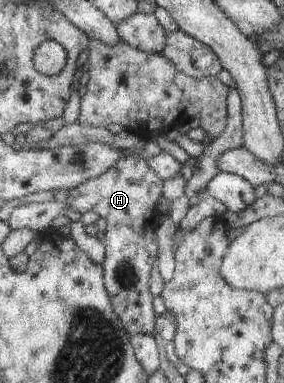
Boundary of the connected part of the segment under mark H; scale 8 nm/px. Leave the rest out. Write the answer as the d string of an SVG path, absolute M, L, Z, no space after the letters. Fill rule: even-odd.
M127 155L103 175L87 179L79 187L67 193L67 203L73 211L84 214L94 211L105 219L106 257L103 261L103 276L111 307L123 329L131 335L149 335L155 339L155 321L158 315L153 307L154 297L149 290L151 269L156 263L158 247L155 231L163 216L157 205L163 196L163 180L147 165L141 156ZM150 224L150 230L145 225Z

